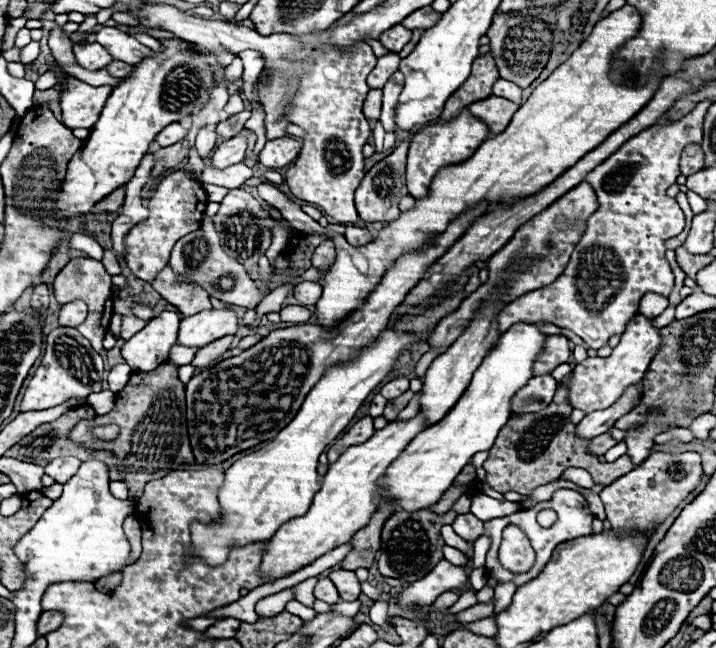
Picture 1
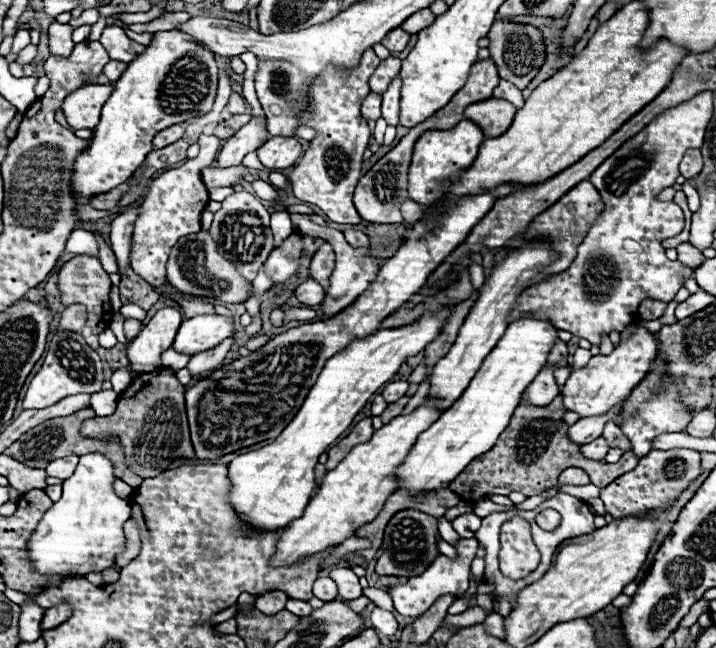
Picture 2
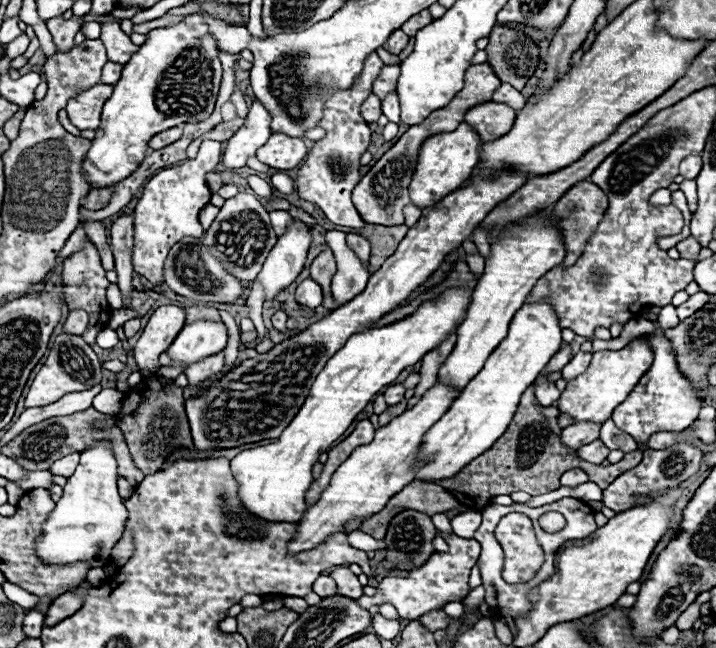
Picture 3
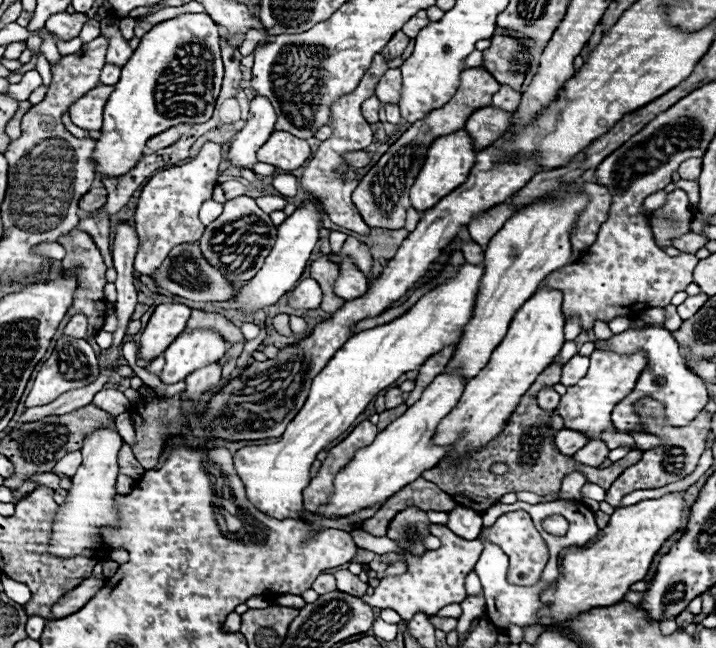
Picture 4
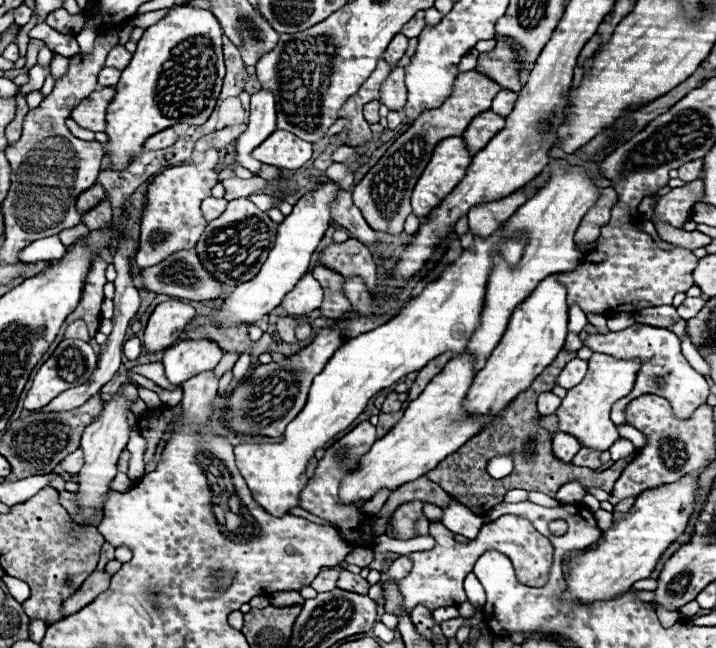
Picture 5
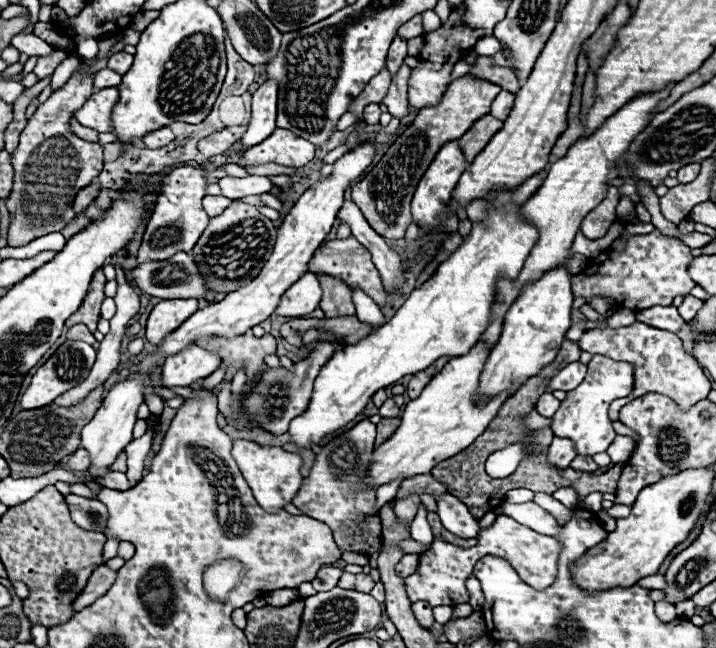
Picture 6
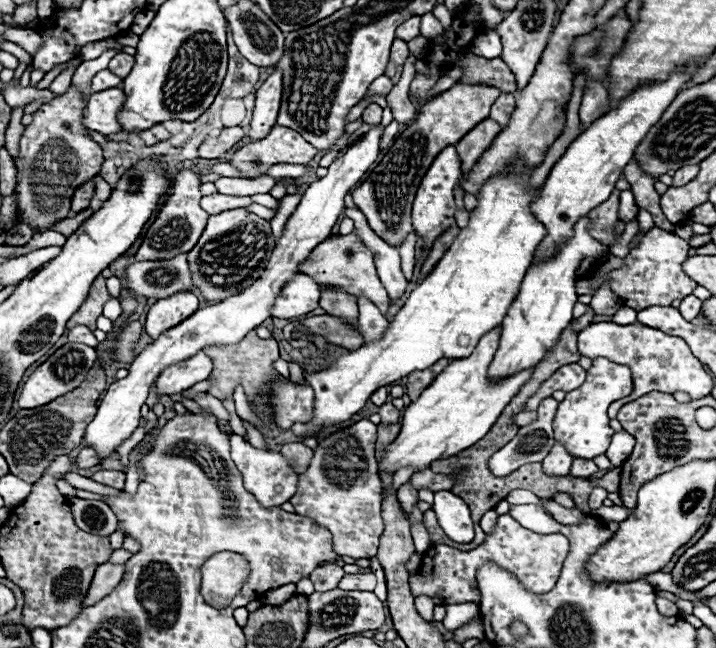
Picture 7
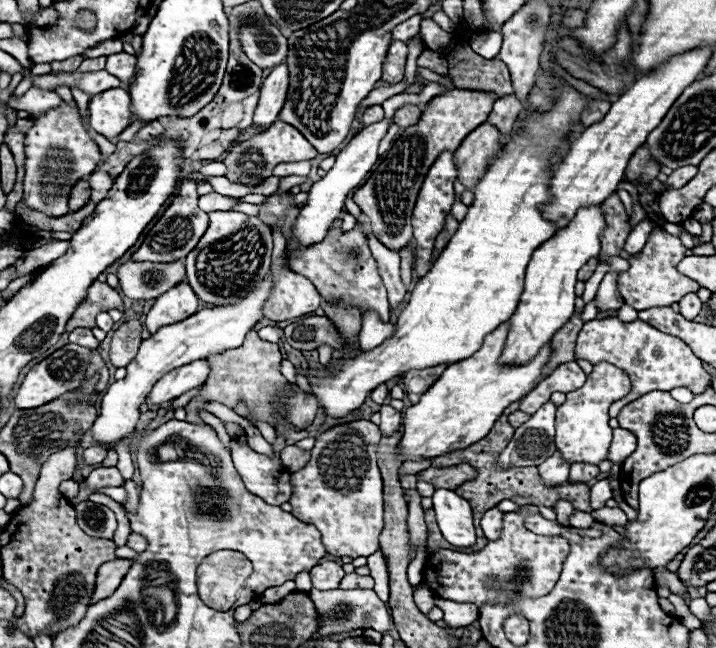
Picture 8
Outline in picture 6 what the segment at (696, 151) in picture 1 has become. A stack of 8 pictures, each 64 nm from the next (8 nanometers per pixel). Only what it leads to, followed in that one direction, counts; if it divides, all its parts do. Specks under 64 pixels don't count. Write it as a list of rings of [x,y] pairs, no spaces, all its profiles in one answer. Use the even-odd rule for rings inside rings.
[[[688,164],[688,166],[678,170],[676,178],[678,178],[680,184],[688,184],[688,182],[692,182],[698,176],[698,172],[700,172],[700,164]]]

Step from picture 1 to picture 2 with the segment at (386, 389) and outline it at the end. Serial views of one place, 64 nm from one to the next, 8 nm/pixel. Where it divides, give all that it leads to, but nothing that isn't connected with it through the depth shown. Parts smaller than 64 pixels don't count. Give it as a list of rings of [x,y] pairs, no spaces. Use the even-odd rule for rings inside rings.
[[[390,382],[384,388],[382,396],[384,396],[386,402],[396,402],[398,398],[402,398],[406,394],[406,390],[408,390],[408,382]]]

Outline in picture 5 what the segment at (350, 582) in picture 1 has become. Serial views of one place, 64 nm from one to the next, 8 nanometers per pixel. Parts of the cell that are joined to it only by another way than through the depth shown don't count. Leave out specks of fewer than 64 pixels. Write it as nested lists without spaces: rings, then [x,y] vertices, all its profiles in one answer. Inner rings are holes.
[[[342,570],[340,578],[338,578],[338,588],[348,590],[348,592],[356,592],[356,594],[366,594],[368,588],[370,588],[370,584],[360,574],[352,574],[348,570]]]

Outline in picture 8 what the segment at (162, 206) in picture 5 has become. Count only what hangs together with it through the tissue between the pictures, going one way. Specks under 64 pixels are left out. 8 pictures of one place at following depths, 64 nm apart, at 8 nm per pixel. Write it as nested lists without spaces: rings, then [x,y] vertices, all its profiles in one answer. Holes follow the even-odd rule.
[[[184,178],[180,182],[180,190],[174,196],[172,204],[166,208],[162,218],[152,226],[152,230],[146,234],[142,246],[132,254],[134,262],[174,262],[182,260],[192,248],[196,248],[198,240],[204,236],[208,228],[208,216],[198,208],[198,194],[196,194],[196,182],[190,178]]]

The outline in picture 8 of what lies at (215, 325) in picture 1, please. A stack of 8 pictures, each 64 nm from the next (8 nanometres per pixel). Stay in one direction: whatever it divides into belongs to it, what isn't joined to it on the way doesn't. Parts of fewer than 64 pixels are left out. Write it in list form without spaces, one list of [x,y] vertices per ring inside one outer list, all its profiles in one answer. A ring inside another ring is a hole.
[[[196,360],[184,368],[176,368],[168,372],[168,376],[162,376],[150,390],[148,402],[160,406],[162,402],[172,402],[184,392],[198,388],[206,382],[208,378],[208,362],[206,360]]]

